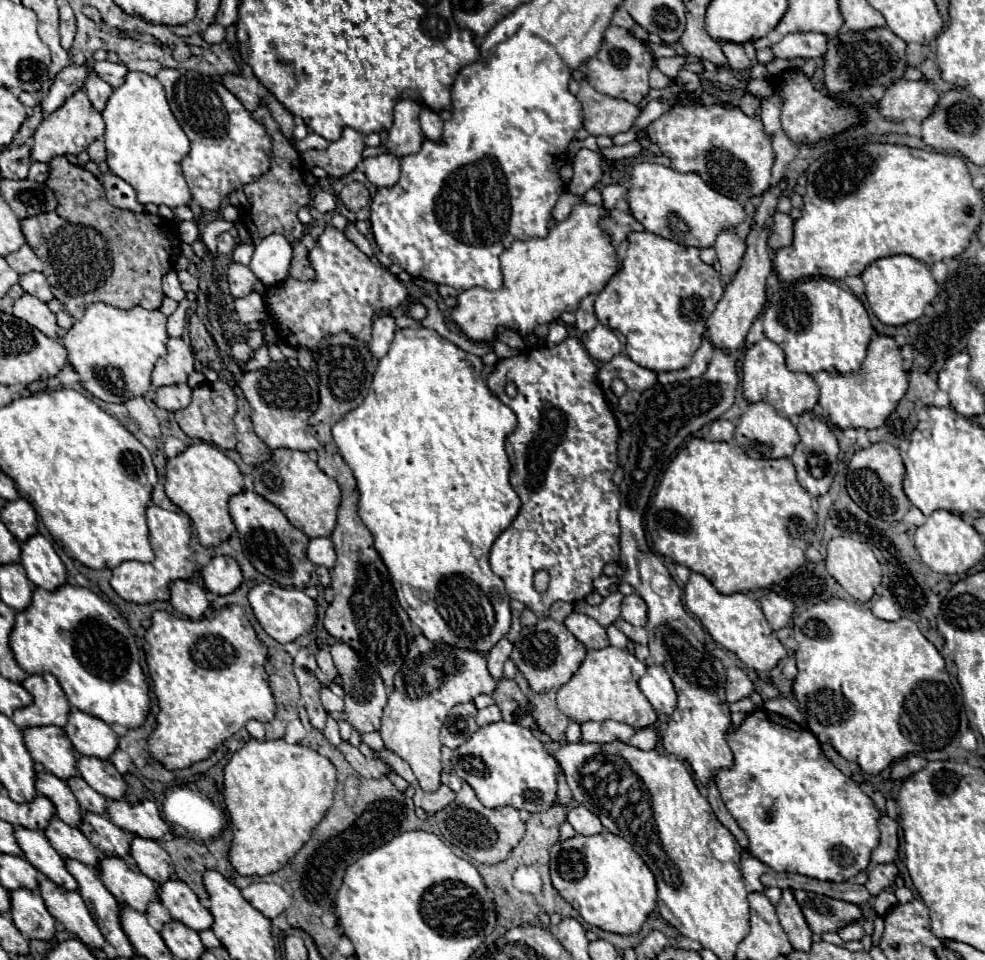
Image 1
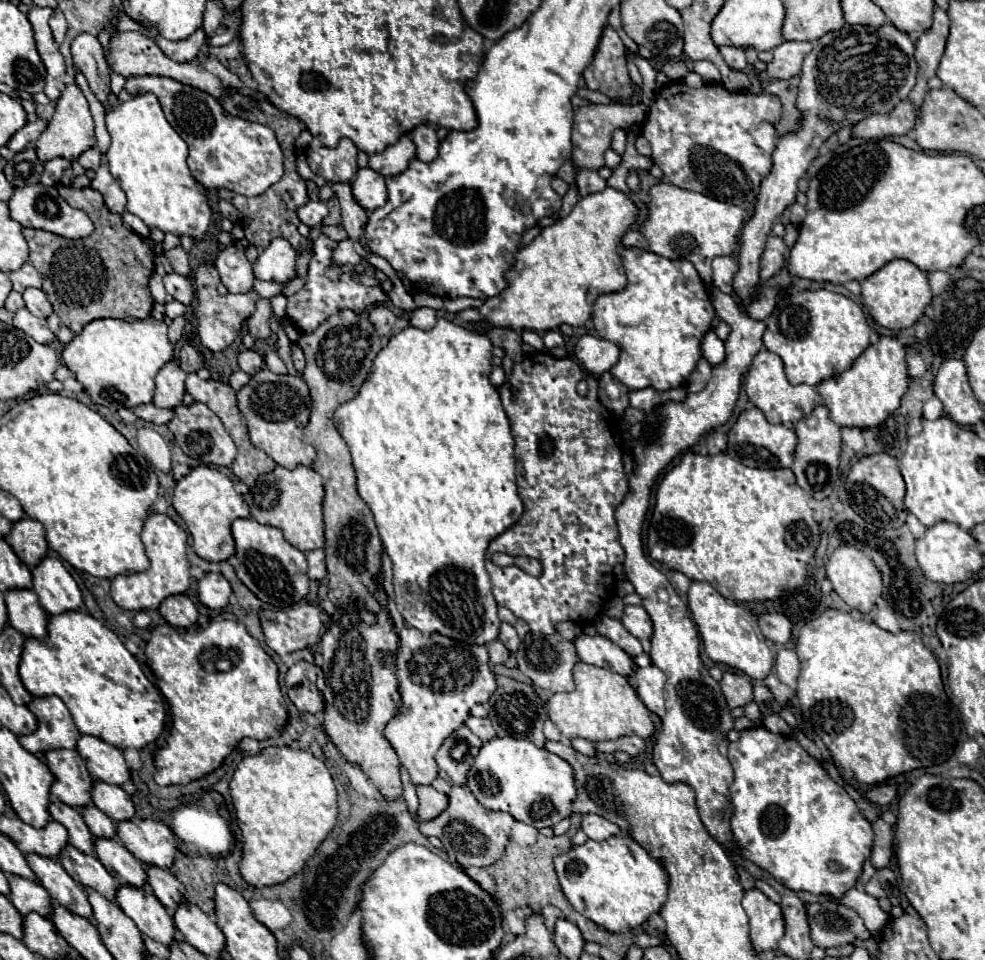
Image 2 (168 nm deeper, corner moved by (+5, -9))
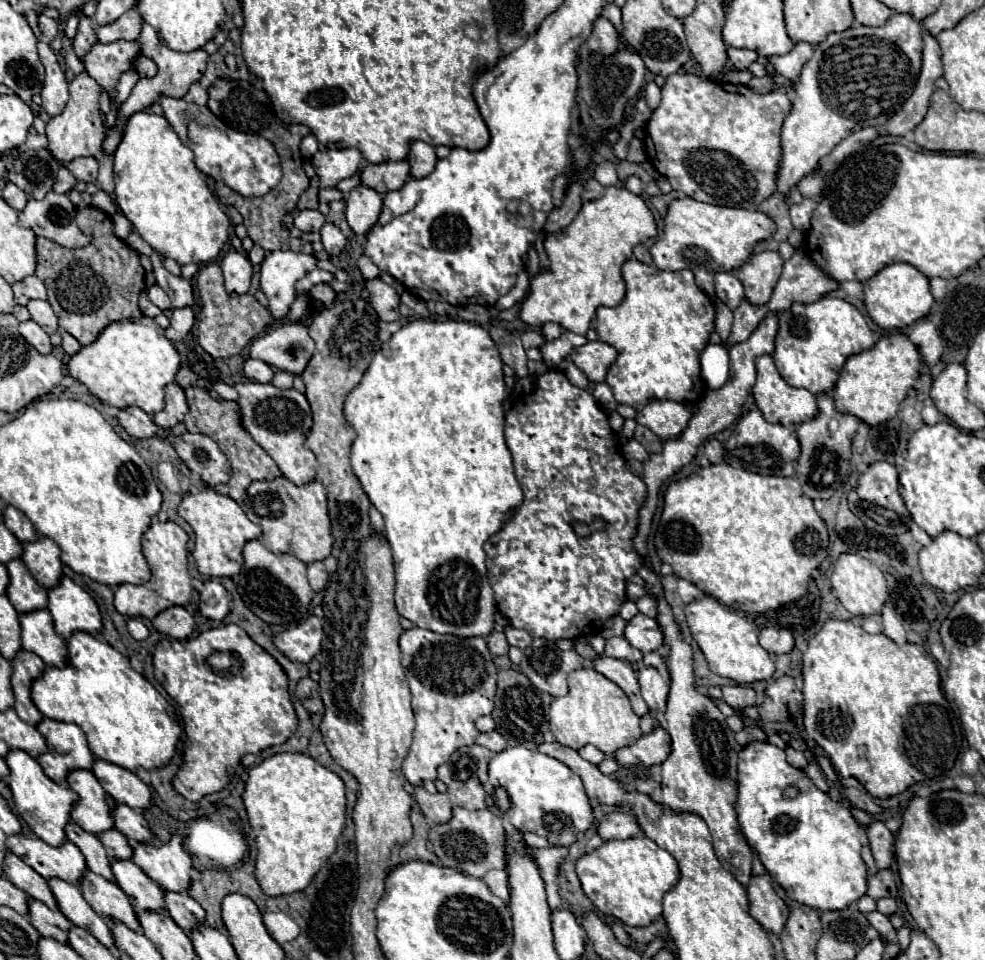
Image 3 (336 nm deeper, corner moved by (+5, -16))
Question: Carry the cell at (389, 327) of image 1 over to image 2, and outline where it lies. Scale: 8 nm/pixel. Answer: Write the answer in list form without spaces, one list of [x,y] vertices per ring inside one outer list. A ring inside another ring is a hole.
[[[374,305],[370,309],[370,321],[374,323],[376,331],[382,337],[390,337],[392,335],[392,325],[396,321],[396,315],[386,305]]]

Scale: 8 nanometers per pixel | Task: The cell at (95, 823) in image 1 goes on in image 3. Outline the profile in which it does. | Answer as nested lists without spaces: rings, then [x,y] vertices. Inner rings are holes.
[[[114,860],[110,866],[114,872],[116,884],[126,892],[136,912],[140,910],[158,912],[164,908],[162,888],[156,882],[152,882],[132,860]]]

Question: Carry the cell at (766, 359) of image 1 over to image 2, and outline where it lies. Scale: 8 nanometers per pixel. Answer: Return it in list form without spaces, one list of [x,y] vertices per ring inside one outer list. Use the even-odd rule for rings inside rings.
[[[760,349],[760,353],[754,357],[752,367],[746,373],[746,393],[748,399],[764,413],[764,417],[770,423],[782,423],[782,425],[794,425],[800,417],[806,417],[812,413],[812,409],[818,405],[818,393],[810,385],[790,385],[784,373],[782,359],[768,349]]]

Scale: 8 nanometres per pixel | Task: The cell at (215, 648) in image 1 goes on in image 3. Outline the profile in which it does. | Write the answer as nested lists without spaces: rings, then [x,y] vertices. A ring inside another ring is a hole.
[[[236,624],[206,630],[195,639],[160,640],[154,650],[154,676],[164,676],[164,690],[182,710],[187,744],[172,786],[192,802],[222,790],[244,754],[284,744],[296,730],[282,666]]]

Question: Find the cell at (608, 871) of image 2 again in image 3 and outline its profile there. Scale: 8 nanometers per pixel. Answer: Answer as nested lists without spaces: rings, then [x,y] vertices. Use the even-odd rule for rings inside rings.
[[[646,836],[604,842],[576,862],[576,874],[584,894],[598,912],[612,916],[626,926],[648,926],[662,914],[662,896],[678,882],[676,860]]]

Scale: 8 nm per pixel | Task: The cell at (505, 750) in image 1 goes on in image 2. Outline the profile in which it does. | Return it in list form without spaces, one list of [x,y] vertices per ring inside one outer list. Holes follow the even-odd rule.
[[[494,737],[492,741],[484,743],[476,763],[472,767],[472,773],[468,773],[468,787],[474,793],[474,797],[484,805],[486,809],[492,811],[506,811],[510,813],[516,821],[528,823],[536,829],[544,827],[554,827],[558,821],[566,819],[572,815],[572,803],[576,799],[576,779],[574,779],[574,769],[568,761],[562,757],[536,747],[528,739],[516,739],[516,737]]]

